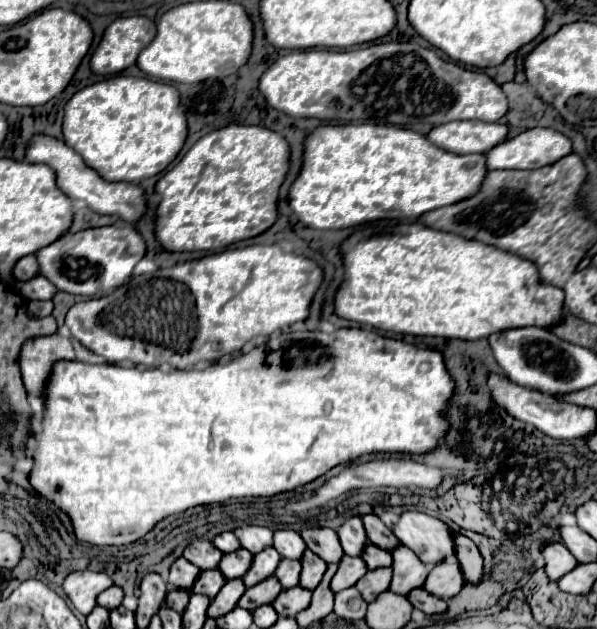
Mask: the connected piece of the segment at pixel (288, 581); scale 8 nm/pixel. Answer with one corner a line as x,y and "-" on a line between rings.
287,558
279,564
279,568
277,568
277,572
275,572
277,580
281,582
281,586
283,586
285,590
299,586
299,574
301,574
301,562
297,562
297,560
287,560

